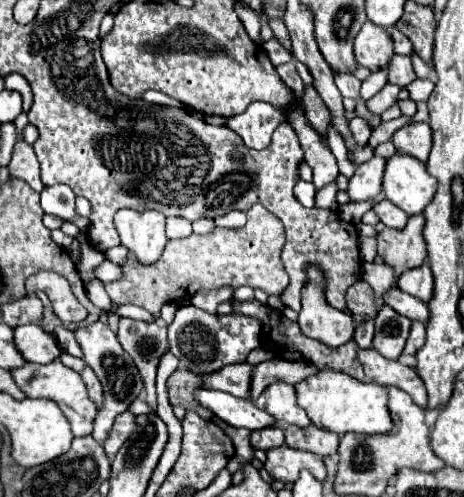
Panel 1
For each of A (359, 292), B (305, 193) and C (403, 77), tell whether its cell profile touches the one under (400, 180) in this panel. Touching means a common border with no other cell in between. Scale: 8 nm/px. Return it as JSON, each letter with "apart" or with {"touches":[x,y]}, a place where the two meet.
{"A":"apart","B":"apart","C":"apart"}

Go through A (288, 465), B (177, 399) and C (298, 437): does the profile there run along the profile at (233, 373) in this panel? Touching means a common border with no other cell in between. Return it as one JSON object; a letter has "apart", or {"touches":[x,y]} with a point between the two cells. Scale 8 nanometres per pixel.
{"A":"apart","B":{"touches":[199,380]},"C":"apart"}

